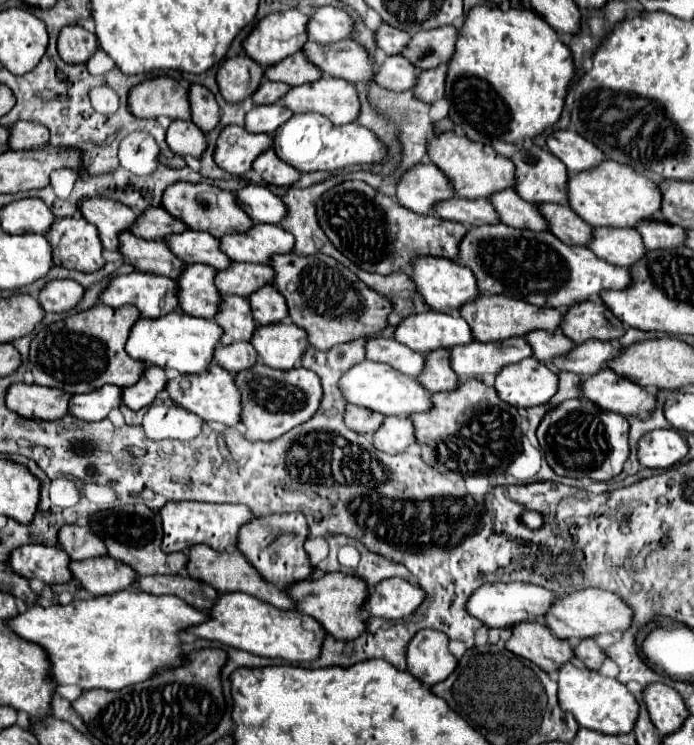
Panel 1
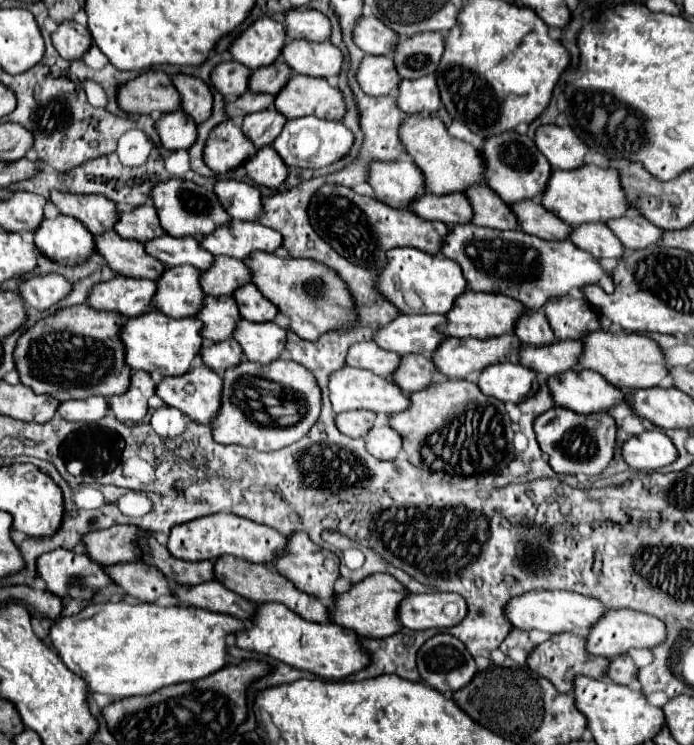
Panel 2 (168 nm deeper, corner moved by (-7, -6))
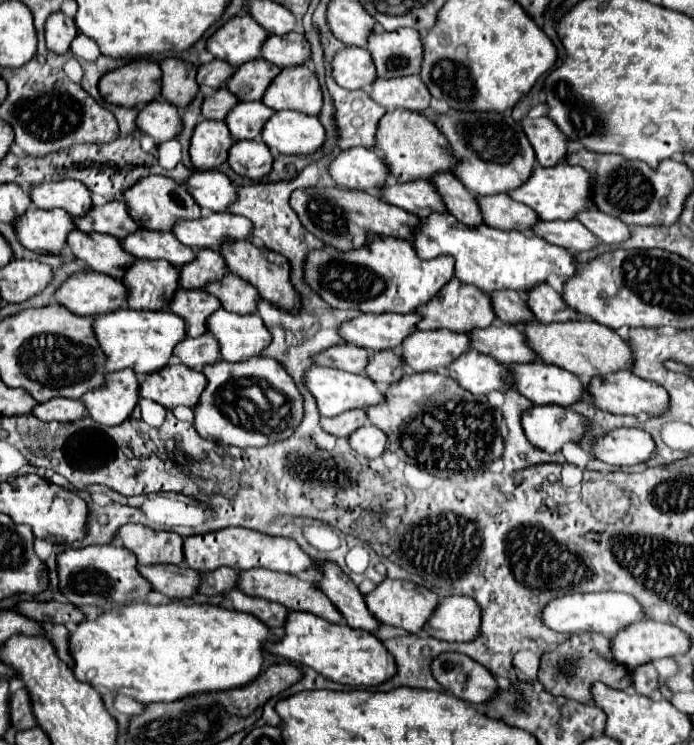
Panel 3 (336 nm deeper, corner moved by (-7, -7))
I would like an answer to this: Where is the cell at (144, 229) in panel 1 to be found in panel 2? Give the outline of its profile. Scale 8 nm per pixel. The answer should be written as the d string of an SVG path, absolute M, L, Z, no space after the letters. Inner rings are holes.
M143 203L141 207L135 207L127 213L117 213L117 227L113 227L115 233L119 233L125 239L137 239L141 243L147 243L155 237L165 235L165 231L159 225L157 211L153 203Z

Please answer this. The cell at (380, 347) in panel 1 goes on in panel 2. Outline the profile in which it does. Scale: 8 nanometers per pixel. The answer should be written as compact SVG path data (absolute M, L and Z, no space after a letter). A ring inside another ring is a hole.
M361 341L361 343L355 343L353 347L349 347L345 361L349 367L367 369L379 377L391 377L393 371L399 367L397 353L389 353L371 341Z

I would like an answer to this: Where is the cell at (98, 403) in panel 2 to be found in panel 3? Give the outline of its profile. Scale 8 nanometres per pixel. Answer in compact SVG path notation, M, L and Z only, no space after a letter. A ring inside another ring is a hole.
M49 400L45 404L37 404L33 414L45 422L75 422L87 414L87 408L81 400Z

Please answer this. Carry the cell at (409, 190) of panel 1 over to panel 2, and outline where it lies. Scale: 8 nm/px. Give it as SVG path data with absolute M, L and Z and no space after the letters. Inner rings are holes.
M399 159L399 161L373 161L367 169L367 183L373 187L375 197L391 207L409 207L409 203L425 193L425 177L417 169L411 159Z

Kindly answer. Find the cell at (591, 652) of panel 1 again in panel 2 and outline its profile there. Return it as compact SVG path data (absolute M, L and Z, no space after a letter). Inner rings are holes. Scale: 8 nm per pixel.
M621 655L621 657L615 657L609 665L609 671L607 671L607 677L613 679L615 683L619 685L629 685L633 681L637 681L637 667L633 663L633 659L629 659L627 655Z

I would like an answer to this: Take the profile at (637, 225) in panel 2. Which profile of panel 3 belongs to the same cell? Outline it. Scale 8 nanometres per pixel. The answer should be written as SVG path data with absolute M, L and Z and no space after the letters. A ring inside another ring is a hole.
M589 208L589 210L581 212L577 216L577 220L581 220L581 224L585 224L605 244L619 246L631 238L631 228L625 222L621 222L609 214L603 214L597 208Z

